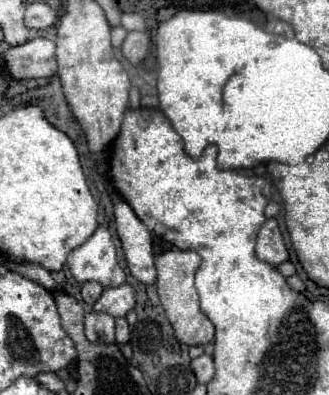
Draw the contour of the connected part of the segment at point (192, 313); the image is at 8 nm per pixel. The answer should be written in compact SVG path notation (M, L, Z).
M169 249L155 259L157 293L161 299L161 305L165 309L165 315L169 319L171 327L173 327L175 337L185 345L207 345L215 337L215 327L201 313L199 295L193 285L193 275L195 275L199 263L201 263L201 257L195 251L181 251L181 249Z

